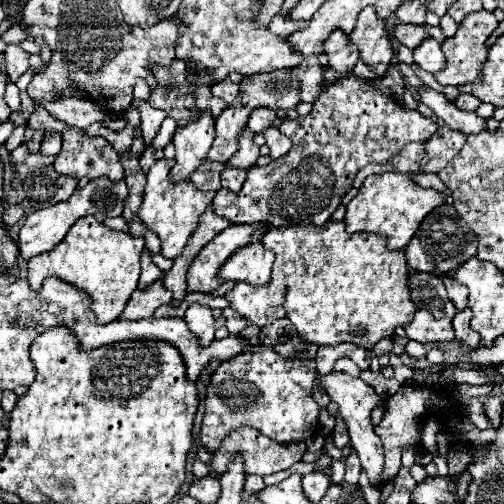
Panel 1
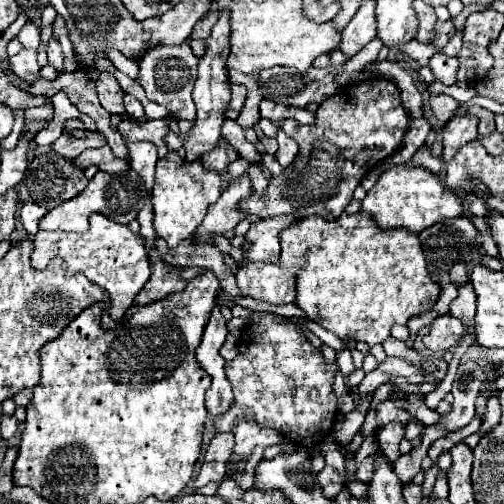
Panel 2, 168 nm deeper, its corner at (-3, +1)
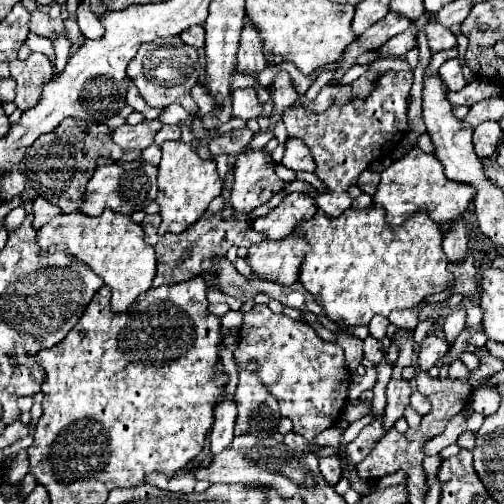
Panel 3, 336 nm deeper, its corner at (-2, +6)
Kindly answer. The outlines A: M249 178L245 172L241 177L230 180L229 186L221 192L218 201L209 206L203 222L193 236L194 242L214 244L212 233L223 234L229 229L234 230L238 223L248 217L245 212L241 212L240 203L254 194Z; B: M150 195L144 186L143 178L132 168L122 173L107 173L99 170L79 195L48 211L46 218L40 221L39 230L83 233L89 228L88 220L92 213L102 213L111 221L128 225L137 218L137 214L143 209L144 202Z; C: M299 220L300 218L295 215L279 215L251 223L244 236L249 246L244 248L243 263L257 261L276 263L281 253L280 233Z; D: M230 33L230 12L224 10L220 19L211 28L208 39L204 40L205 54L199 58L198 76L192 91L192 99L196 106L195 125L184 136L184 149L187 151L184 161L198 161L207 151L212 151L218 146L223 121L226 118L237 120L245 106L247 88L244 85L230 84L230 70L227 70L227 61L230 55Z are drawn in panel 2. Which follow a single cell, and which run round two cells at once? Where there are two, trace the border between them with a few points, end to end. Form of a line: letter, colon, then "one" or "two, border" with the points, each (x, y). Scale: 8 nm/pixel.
A: one
B: one
C: one
D: two, border (230, 84), (230, 98), (224, 113), (226, 117)

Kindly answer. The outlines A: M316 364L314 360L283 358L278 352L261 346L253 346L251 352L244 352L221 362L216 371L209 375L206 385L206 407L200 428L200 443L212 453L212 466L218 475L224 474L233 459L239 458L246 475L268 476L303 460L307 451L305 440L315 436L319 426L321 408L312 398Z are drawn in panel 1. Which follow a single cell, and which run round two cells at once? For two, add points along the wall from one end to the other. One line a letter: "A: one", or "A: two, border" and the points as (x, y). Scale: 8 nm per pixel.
A: two, border (303, 442), (278, 443), (250, 425), (244, 424), (236, 427), (212, 454)

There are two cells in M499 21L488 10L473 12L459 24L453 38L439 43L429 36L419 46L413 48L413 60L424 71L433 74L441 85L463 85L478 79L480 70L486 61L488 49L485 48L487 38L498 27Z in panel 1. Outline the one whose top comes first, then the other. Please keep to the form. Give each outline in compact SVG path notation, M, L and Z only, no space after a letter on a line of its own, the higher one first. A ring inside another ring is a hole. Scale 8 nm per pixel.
M488 10L473 12L459 24L456 35L453 38L444 39L441 49L445 57L445 65L442 70L433 72L434 78L441 85L463 85L472 83L478 79L480 70L486 61L488 49L485 48L487 38L498 27L499 21Z
M429 36L419 46L413 48L413 60L424 71L433 72L442 70L445 65L445 57L441 49L441 43Z

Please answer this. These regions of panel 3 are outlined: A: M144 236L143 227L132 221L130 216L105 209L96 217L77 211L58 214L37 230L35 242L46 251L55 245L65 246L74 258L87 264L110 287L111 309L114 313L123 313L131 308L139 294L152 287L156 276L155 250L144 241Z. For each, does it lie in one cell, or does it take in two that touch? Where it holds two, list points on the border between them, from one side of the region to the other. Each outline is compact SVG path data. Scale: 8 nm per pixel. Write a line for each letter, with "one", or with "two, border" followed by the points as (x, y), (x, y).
A: one

